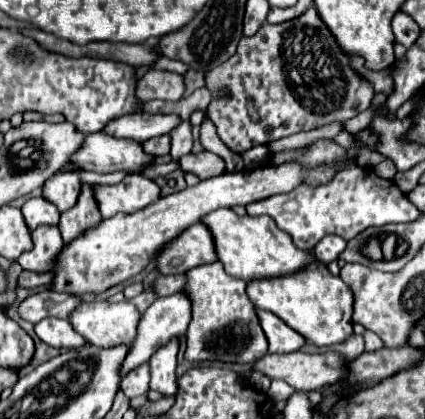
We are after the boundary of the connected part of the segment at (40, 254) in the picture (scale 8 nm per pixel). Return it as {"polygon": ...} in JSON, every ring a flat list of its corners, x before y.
{"polygon":[[38,227,32,231,34,247,32,251,26,251,20,255,18,263,24,271,36,271,36,273,48,273,56,267,56,257,60,255,64,243,60,237,58,227]]}

